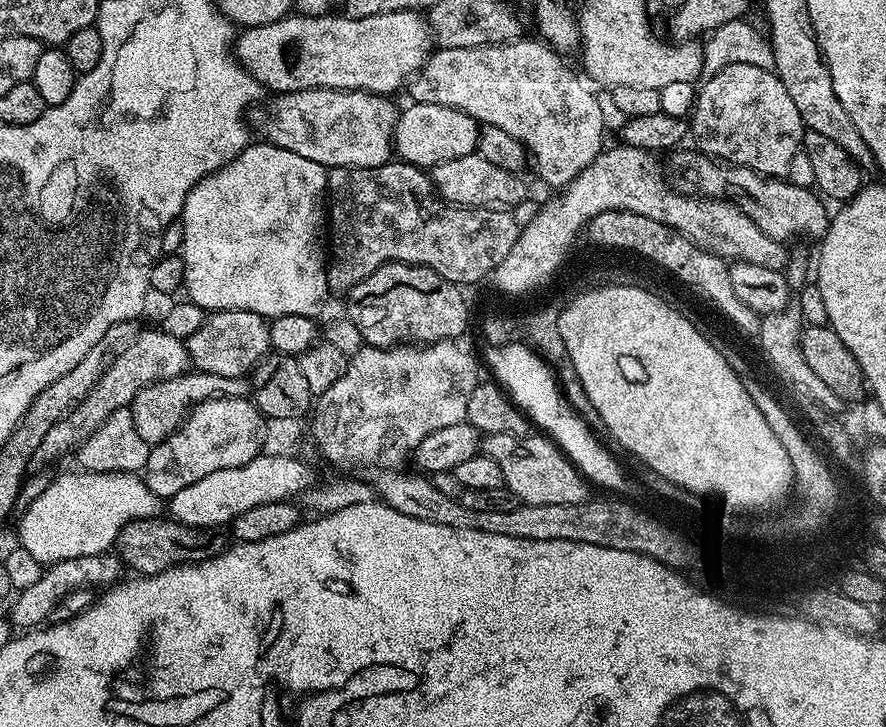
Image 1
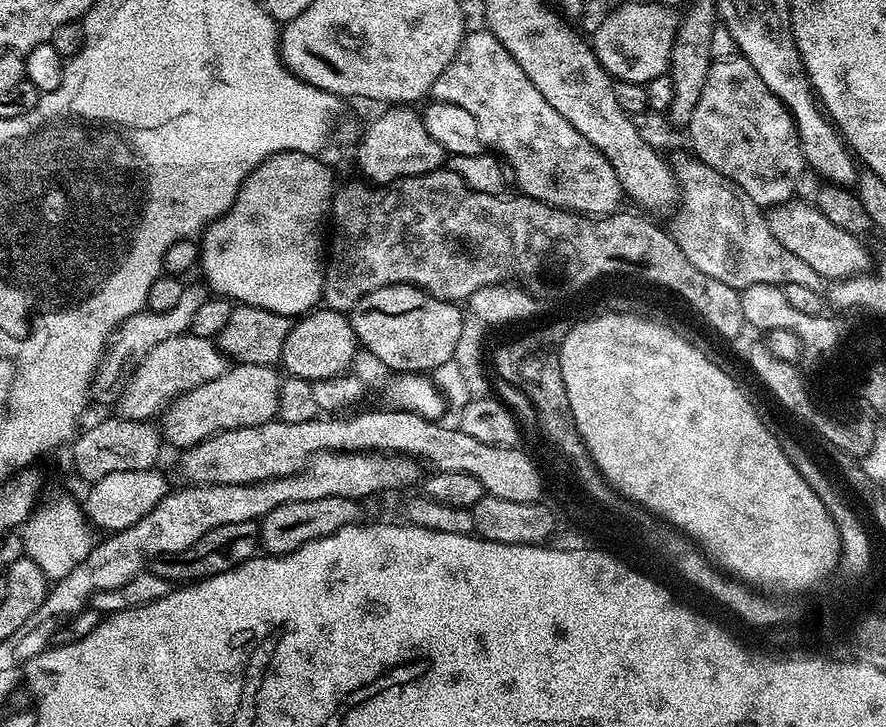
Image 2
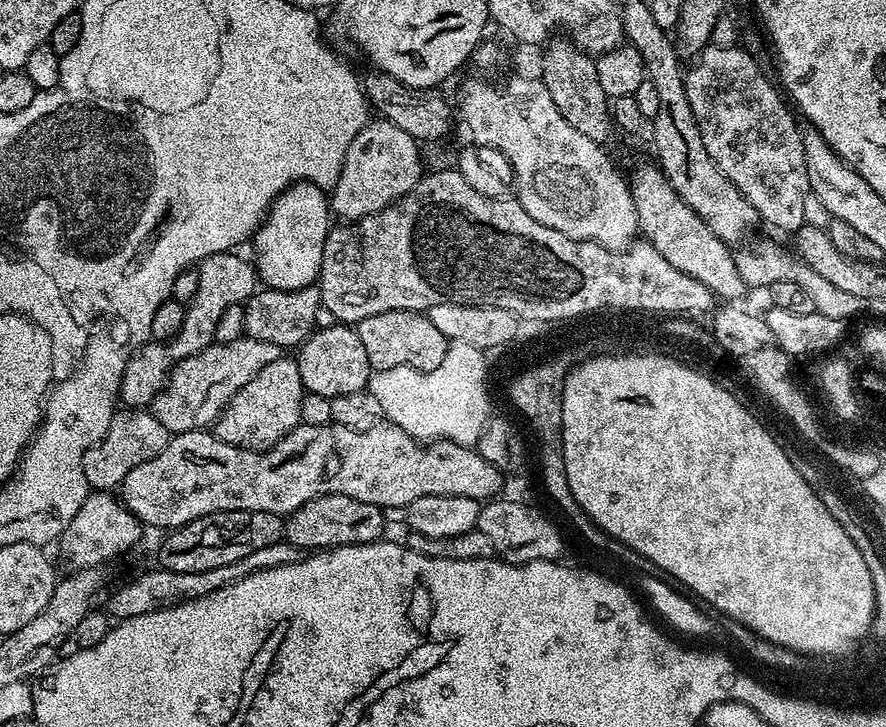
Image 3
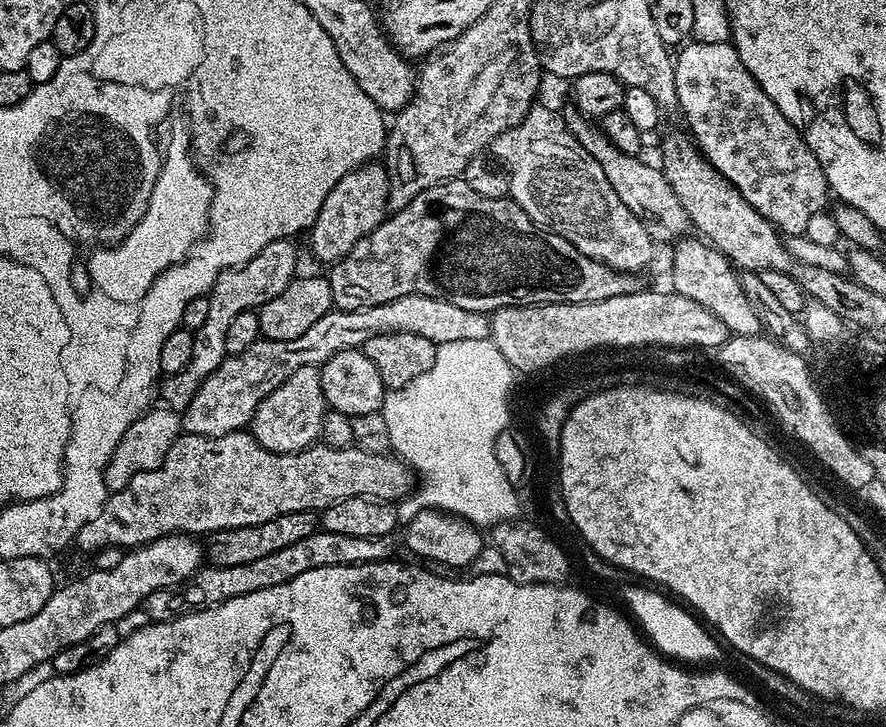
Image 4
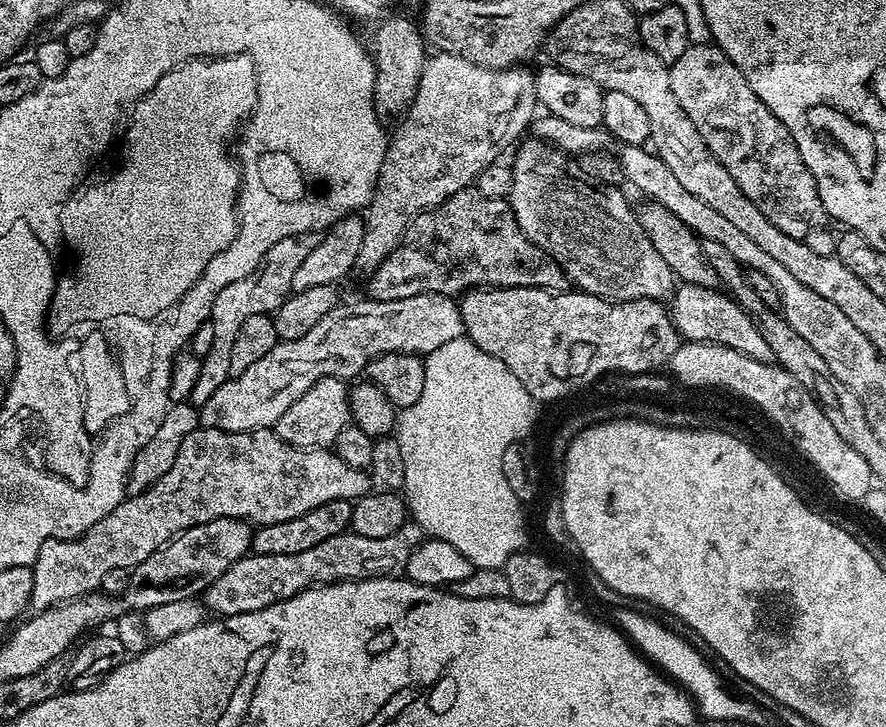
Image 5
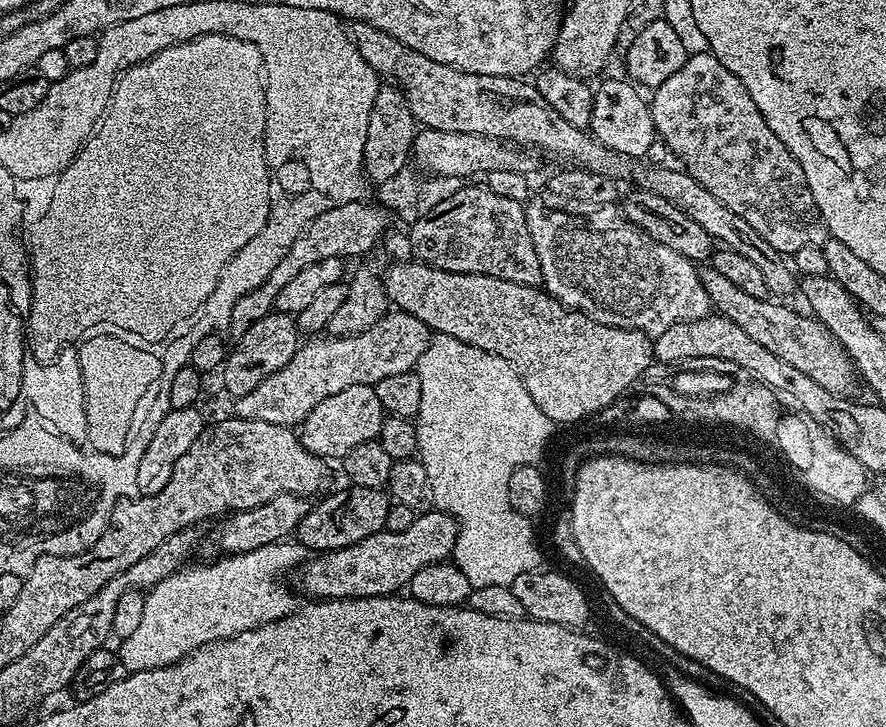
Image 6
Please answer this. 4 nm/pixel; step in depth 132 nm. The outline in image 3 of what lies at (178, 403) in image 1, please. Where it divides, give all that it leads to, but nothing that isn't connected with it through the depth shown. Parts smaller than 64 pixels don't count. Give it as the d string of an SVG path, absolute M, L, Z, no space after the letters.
M281 354L277 360L264 366L234 394L219 420L214 425L214 434L222 442L239 448L267 450L273 448L286 434L300 425L302 398L304 397L302 374L298 374L298 362L288 354Z

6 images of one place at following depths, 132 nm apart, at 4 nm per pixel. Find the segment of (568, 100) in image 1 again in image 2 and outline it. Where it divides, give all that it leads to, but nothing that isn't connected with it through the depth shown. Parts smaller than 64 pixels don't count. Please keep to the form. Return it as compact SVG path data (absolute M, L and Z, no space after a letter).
M469 31L465 35L450 66L438 74L430 96L470 110L485 146L497 148L492 150L516 171L517 189L523 195L593 218L610 216L621 207L620 183L610 162L538 94L534 82L526 78L526 70L510 58L506 46L492 32Z

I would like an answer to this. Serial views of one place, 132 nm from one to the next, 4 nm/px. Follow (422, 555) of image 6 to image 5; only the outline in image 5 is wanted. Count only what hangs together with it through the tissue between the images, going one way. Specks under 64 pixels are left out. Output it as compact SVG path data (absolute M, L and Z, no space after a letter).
M415 522L403 524L394 534L387 538L362 538L354 531L346 531L334 538L326 538L326 542L313 546L311 550L301 550L298 554L249 554L242 557L230 570L225 570L202 594L202 603L213 617L233 616L234 614L250 614L254 610L266 610L266 606L274 606L274 602L282 602L286 598L294 598L307 588L316 588L320 584L336 584L340 580L365 580L366 578L382 578L383 576L400 576L406 562L410 562L410 554L425 539L426 533Z

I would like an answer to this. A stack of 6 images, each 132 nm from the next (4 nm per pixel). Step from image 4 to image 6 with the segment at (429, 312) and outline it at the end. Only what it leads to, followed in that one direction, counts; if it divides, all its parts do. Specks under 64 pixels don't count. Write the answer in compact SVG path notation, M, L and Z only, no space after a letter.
M390 310L374 326L362 330L353 336L325 335L323 338L312 338L301 343L300 349L294 354L292 361L266 378L266 382L250 390L250 394L235 397L234 412L241 420L257 420L258 422L274 422L285 426L299 425L322 402L322 398L330 398L330 394L339 394L350 386L375 386L382 378L391 378L393 374L411 372L422 354L428 349L430 329L418 318L399 310Z

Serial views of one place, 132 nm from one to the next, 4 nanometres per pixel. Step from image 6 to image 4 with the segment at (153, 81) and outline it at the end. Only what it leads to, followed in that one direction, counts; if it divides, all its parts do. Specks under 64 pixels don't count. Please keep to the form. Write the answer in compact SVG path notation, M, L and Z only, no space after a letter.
M187 131L176 132L163 149L158 182L154 182L156 196L149 194L152 208L144 216L144 224L132 232L132 240L116 252L102 252L92 261L92 272L104 291L117 299L135 299L147 288L148 282L164 264L180 260L188 252L192 240L202 238L208 230L208 215L212 205L212 183L196 167Z

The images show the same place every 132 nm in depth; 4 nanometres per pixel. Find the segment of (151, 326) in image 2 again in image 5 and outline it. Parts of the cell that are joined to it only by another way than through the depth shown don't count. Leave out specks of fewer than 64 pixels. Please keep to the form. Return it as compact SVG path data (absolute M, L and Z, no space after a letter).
M307 232L306 234L290 234L290 238L282 238L282 242L274 242L274 246L266 250L254 274L246 274L246 278L238 278L238 282L230 282L230 286L226 286L218 294L218 298L214 298L211 314L211 319L216 325L214 346L210 354L206 354L200 361L200 373L190 397L191 403L199 406L210 402L214 390L218 390L218 386L222 386L228 380L230 354L234 347L234 338L238 338L238 330L242 327L242 322L246 322L250 314L272 314L282 306L284 299L293 293L294 273L298 271L298 266L302 266L302 261L308 257L310 250L318 246L319 241L320 236L317 233Z

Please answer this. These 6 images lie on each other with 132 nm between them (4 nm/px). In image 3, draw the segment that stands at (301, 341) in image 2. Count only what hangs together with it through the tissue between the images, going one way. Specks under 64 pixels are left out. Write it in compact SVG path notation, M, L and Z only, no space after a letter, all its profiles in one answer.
M339 322L329 325L329 328L317 327L295 353L294 358L298 362L298 374L302 374L304 391L329 398L365 391L373 370L366 358L366 346L362 346L362 338L355 327Z

